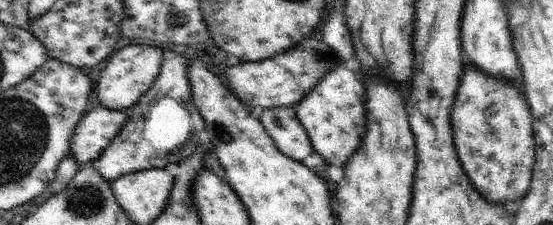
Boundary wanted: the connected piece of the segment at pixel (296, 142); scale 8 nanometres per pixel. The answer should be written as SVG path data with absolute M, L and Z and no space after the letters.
M293 107L264 109L259 120L284 155L302 162L314 152L308 133Z

